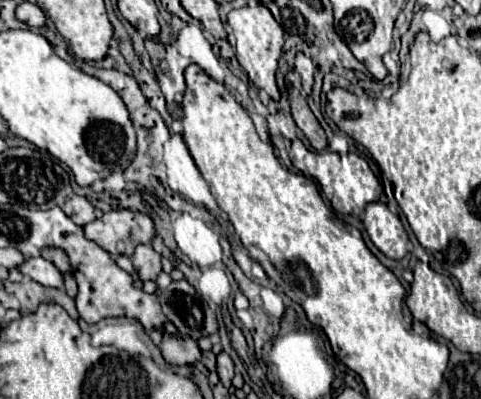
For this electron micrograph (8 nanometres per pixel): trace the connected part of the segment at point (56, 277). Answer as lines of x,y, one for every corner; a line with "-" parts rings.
31,257
23,265
19,265
19,271
33,281
45,285
45,287
55,287
55,289
65,289
63,285
63,275
61,271
47,259
43,257

